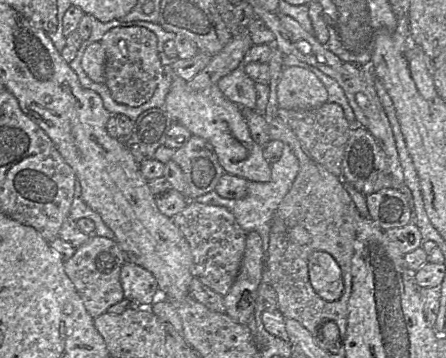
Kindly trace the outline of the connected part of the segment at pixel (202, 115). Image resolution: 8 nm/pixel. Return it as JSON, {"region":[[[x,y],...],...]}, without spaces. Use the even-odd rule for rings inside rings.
{"region":[[[170,65],[164,66],[164,76],[171,79],[164,110],[173,123],[181,124],[192,135],[207,140],[213,146],[225,173],[252,182],[268,182],[271,179],[271,165],[263,156],[262,146],[253,140],[239,105],[230,101],[217,84],[202,90],[190,90],[187,81],[177,76]]]}

